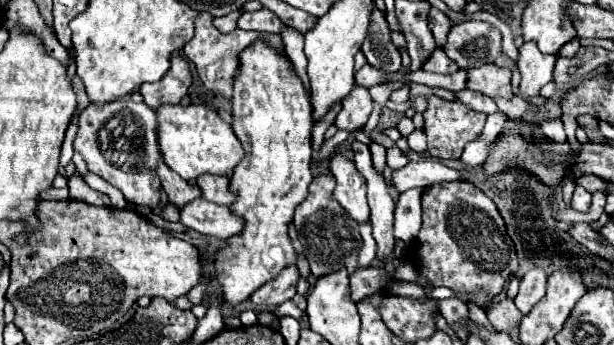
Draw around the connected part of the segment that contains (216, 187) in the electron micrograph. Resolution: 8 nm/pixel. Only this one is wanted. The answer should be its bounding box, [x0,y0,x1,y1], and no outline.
[196,174,236,206]

